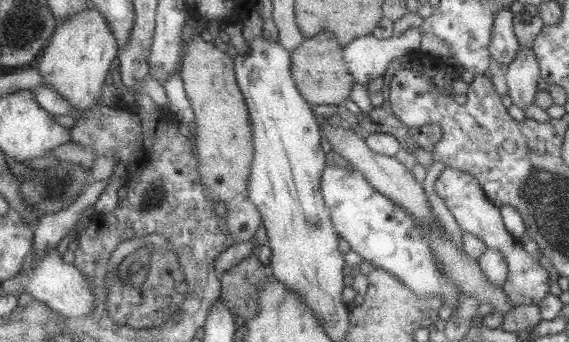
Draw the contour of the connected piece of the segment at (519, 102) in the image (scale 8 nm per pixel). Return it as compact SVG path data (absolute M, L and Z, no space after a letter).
M519 47L515 58L503 67L507 95L510 97L512 105L521 108L522 111L524 106L533 105L537 83L541 80L533 50L529 47Z

